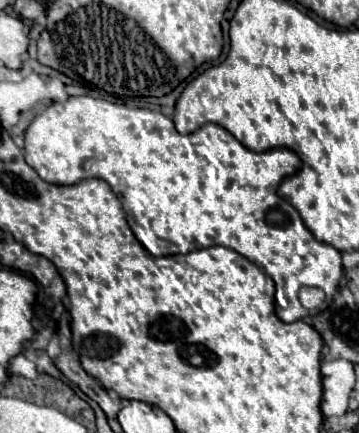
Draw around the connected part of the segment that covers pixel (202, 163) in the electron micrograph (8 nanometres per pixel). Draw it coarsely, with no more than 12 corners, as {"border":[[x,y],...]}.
{"border":[[93,97],[49,105],[24,159],[103,179],[153,255],[223,245],[267,273],[275,313],[325,305],[341,253],[255,153],[207,123]]}

